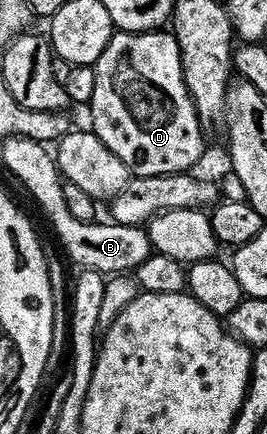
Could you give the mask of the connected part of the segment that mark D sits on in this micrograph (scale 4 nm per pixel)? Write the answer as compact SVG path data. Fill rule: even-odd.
M163 28L112 33L94 68L97 84L89 103L89 126L101 144L136 178L190 171L203 154L205 135L185 84L174 33Z

